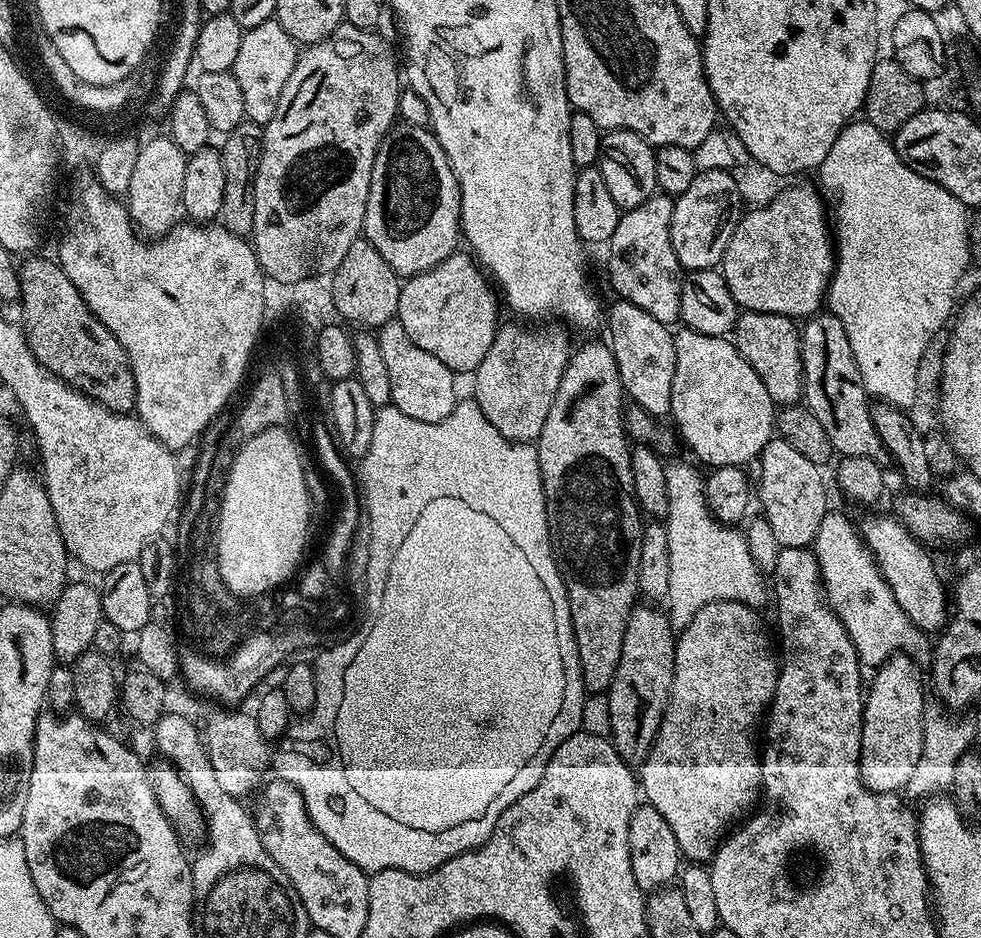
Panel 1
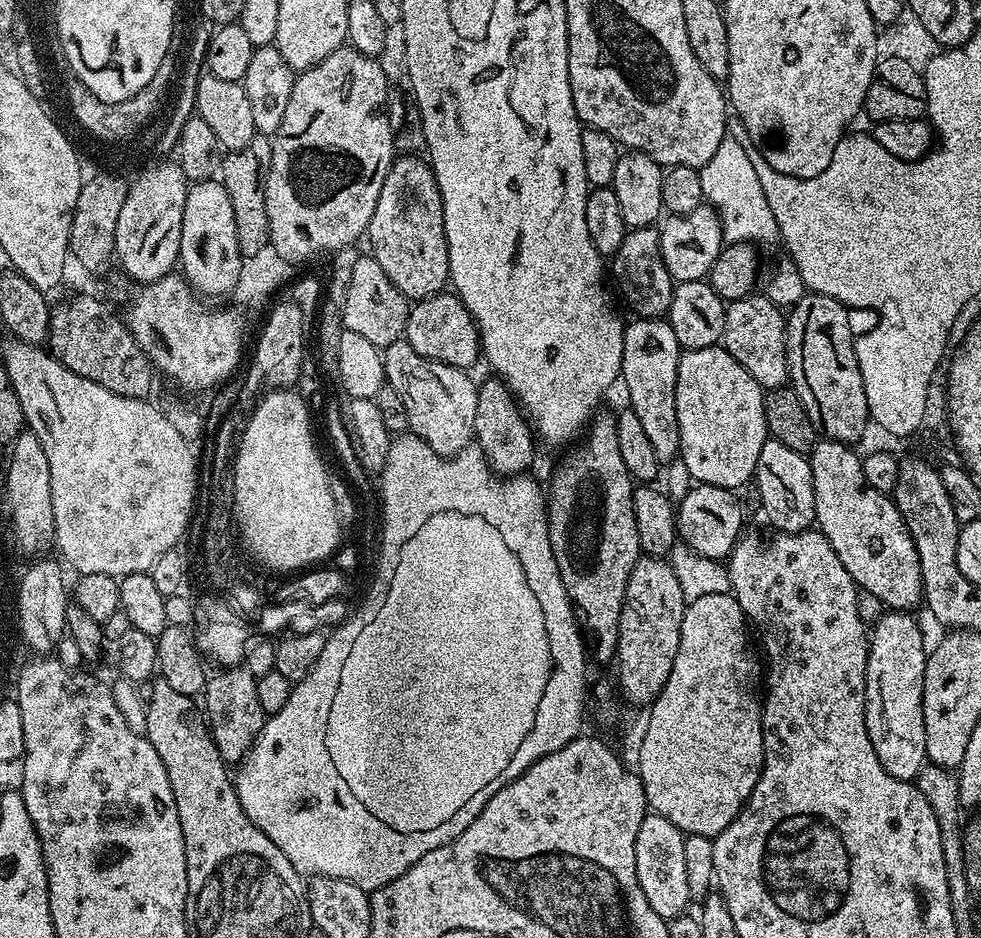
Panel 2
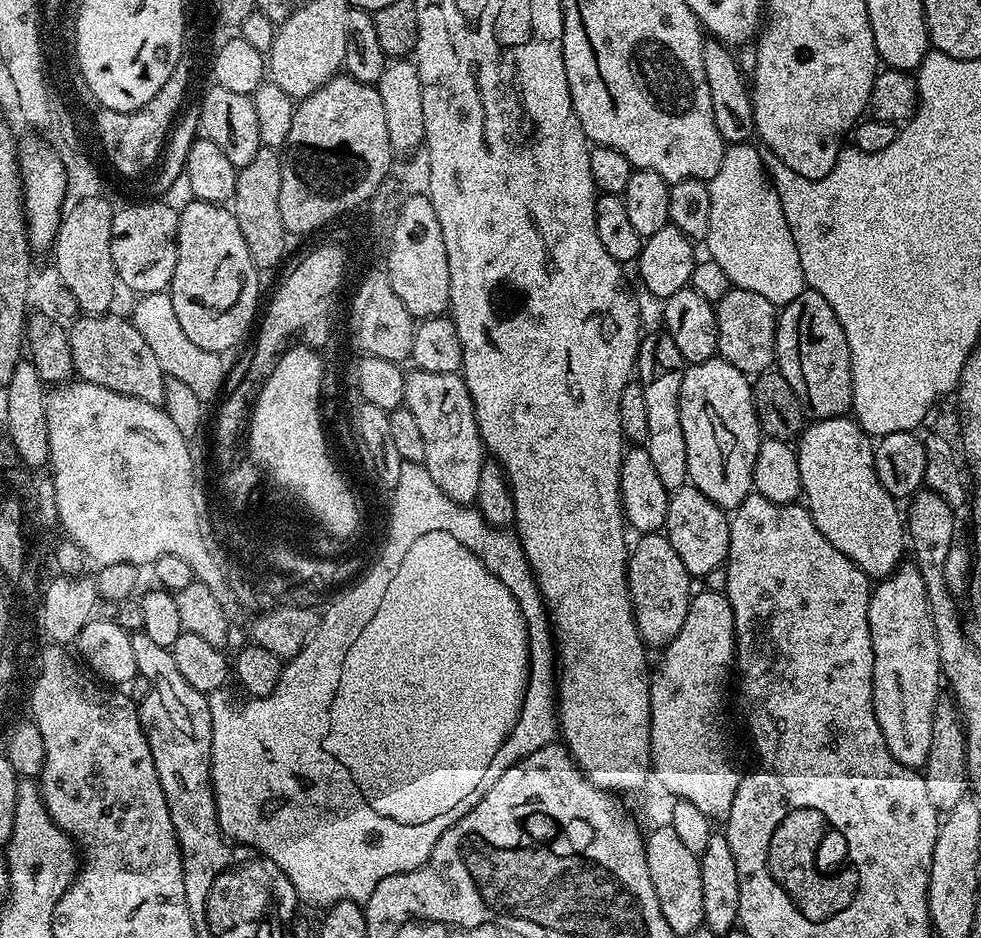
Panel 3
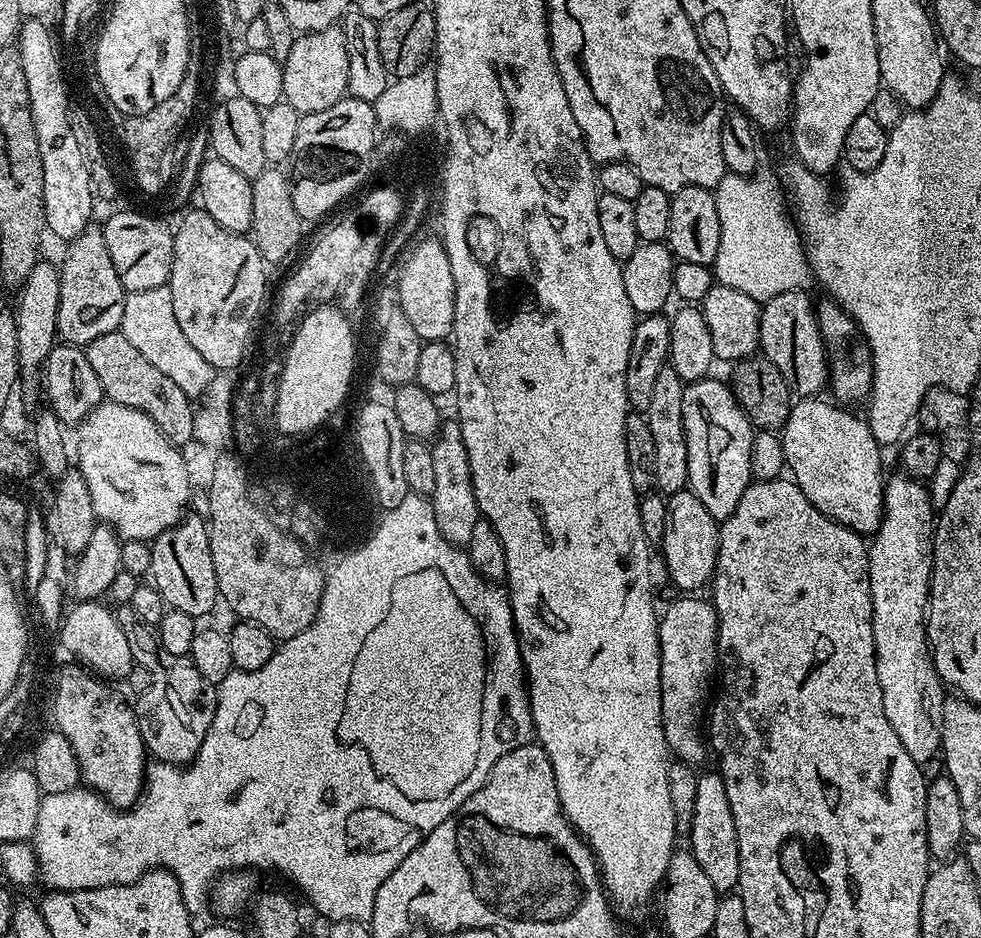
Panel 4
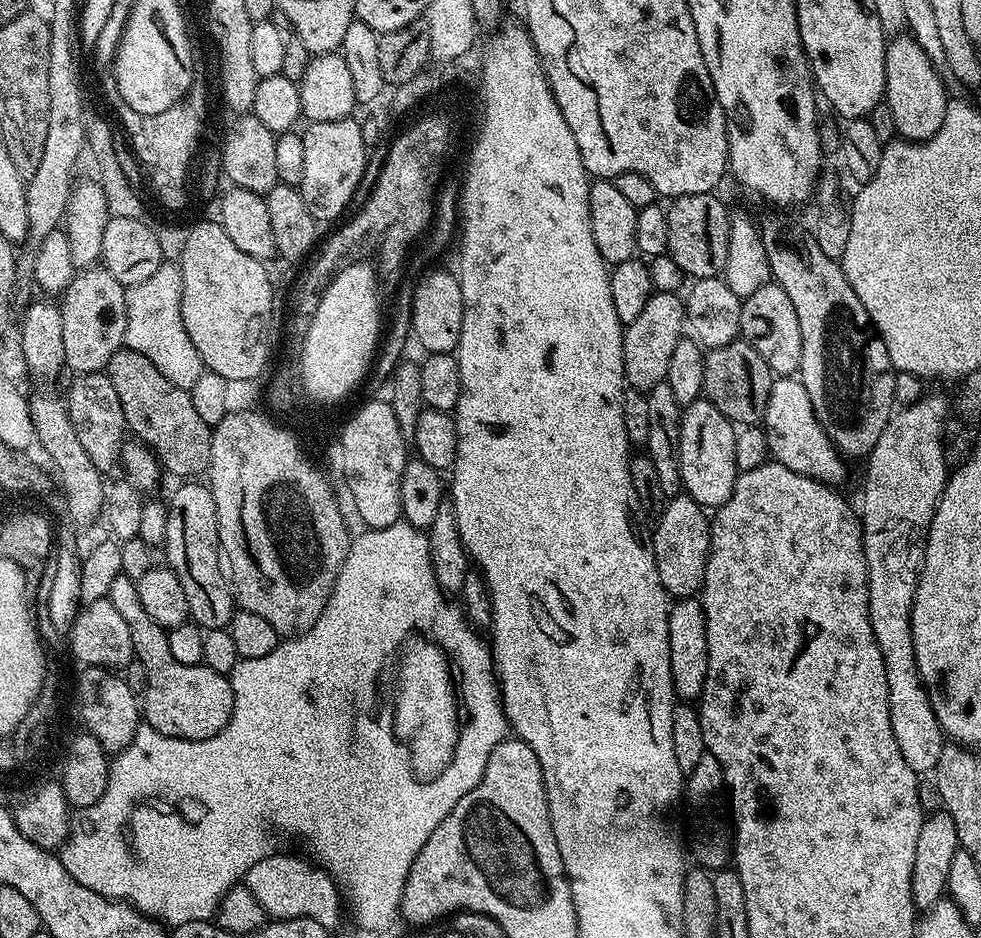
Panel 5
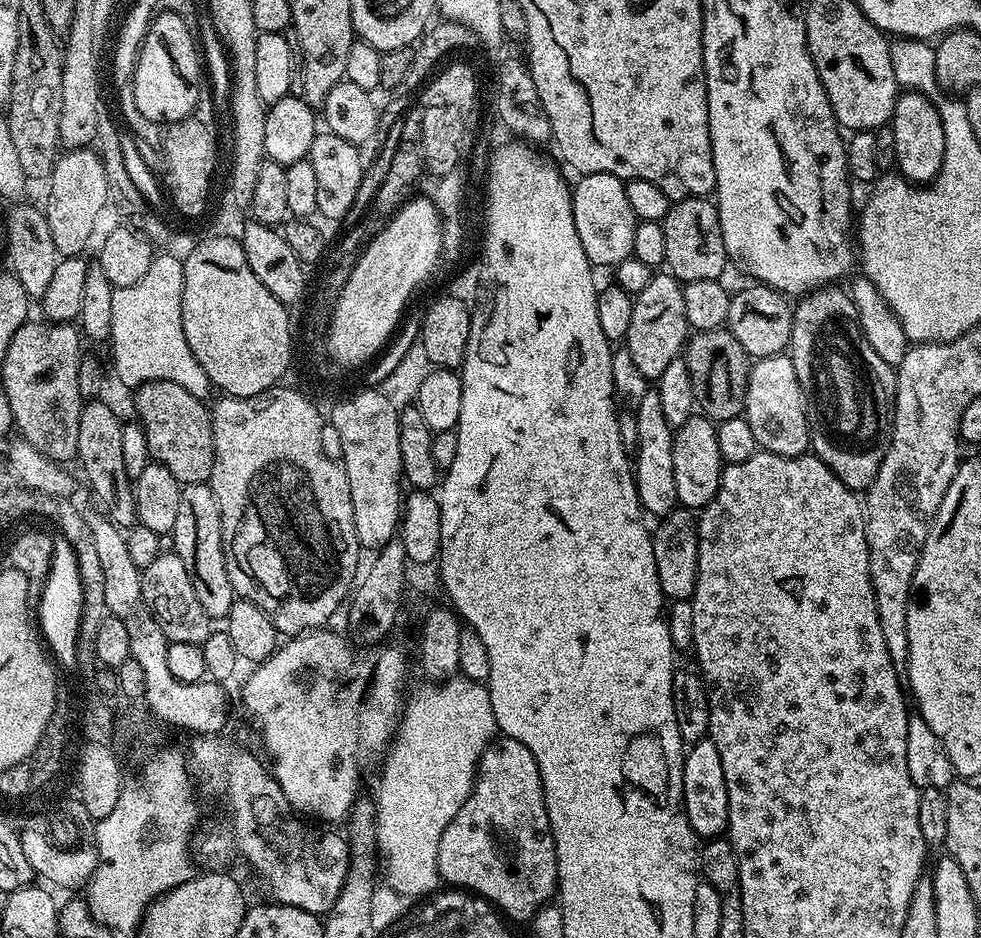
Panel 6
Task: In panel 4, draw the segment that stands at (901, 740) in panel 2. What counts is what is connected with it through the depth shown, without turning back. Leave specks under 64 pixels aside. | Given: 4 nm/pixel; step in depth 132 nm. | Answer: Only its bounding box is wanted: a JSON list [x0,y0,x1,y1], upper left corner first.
[868,474,946,766]

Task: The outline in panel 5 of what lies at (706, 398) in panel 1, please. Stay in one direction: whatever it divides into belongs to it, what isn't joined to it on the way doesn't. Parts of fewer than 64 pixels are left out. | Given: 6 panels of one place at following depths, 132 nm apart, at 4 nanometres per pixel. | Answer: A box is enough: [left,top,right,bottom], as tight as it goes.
[680,398,737,510]

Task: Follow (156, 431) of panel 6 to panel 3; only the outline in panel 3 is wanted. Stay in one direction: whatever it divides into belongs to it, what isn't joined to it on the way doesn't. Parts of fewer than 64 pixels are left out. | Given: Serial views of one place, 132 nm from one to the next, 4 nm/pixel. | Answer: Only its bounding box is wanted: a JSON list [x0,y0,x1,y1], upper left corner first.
[67,314,167,405]

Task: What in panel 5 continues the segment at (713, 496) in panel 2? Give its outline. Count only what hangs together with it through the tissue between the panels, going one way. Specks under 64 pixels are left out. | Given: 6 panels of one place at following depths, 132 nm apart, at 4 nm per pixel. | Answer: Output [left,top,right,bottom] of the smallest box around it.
[650,494,712,598]

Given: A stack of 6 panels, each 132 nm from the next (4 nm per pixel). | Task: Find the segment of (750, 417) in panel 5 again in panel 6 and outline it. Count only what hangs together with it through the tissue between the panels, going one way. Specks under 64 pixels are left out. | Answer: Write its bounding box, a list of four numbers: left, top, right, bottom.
[682,327,750,422]

